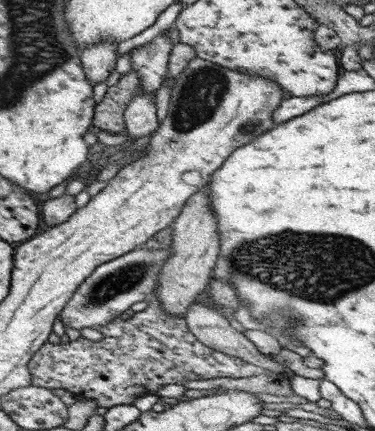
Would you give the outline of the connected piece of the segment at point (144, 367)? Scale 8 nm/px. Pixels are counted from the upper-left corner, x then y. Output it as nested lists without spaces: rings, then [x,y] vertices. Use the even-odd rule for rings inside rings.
[[[153,291],[147,298],[146,301],[148,303],[148,307],[142,312],[138,312],[134,314],[128,320],[121,320],[118,317],[115,317],[111,322],[108,322],[104,326],[97,326],[95,329],[102,334],[102,340],[100,342],[90,342],[85,340],[81,336],[74,342],[68,342],[66,344],[61,344],[60,342],[56,344],[49,344],[46,342],[42,347],[40,347],[32,356],[30,360],[28,360],[28,371],[30,372],[30,385],[37,386],[37,387],[44,387],[47,389],[52,388],[63,388],[64,390],[69,390],[79,398],[90,398],[96,402],[96,406],[102,407],[112,407],[118,404],[132,404],[134,398],[136,396],[142,396],[145,394],[156,394],[156,390],[165,384],[184,384],[184,382],[189,380],[196,380],[196,379],[213,379],[219,377],[228,377],[228,378],[244,378],[246,376],[256,376],[259,374],[272,374],[268,373],[266,370],[262,368],[258,368],[258,366],[253,366],[252,364],[247,364],[243,362],[244,360],[240,360],[240,358],[236,358],[236,356],[228,356],[228,354],[222,354],[222,352],[216,352],[216,350],[212,350],[210,347],[204,346],[201,344],[187,329],[185,326],[185,321],[183,317],[170,317],[169,315],[164,315],[162,310],[157,302],[158,298],[156,298],[156,292]]]

